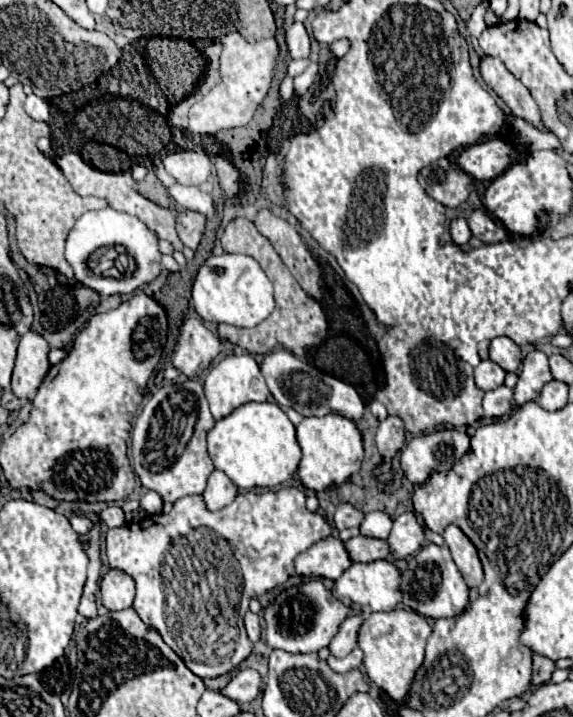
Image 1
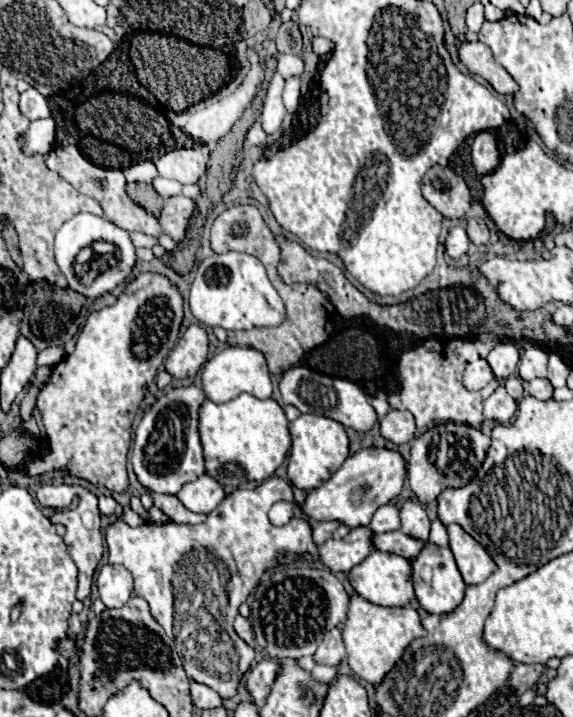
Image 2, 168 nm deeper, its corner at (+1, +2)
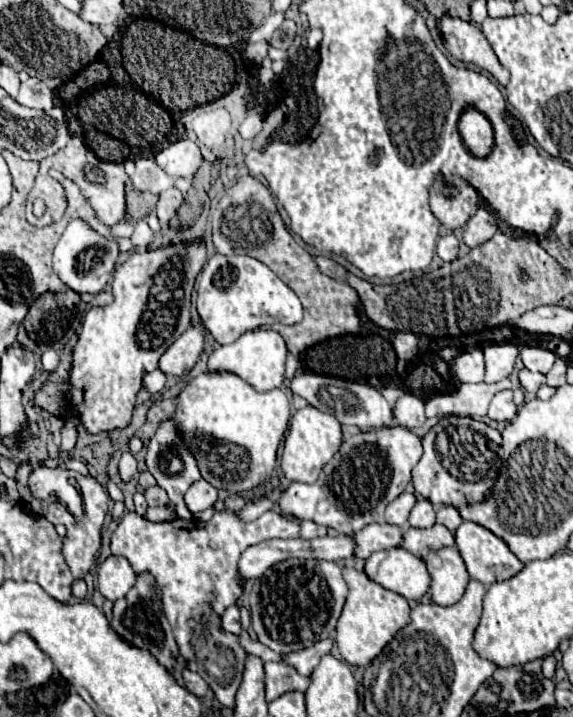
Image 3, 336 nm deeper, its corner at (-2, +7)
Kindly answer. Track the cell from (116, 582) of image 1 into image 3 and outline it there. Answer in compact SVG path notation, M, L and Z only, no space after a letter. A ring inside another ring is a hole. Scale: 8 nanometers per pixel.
M109 556L101 566L99 566L99 592L115 602L123 598L131 586L135 584L135 572L131 564L123 556Z

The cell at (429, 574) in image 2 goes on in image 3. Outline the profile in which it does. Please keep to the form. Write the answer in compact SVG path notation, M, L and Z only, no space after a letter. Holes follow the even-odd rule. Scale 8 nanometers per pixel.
M441 548L439 552L431 552L425 558L427 570L431 574L431 598L439 606L451 606L461 600L465 594L469 576L467 568L463 564L463 558L459 550L453 548Z

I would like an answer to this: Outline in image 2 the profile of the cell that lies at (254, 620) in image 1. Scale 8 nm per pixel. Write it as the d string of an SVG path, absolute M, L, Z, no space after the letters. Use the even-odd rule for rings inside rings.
M238 615L236 621L234 621L234 629L236 629L236 633L238 633L246 643L252 643L252 641L254 641L254 631L252 631L250 621L248 621L246 617Z

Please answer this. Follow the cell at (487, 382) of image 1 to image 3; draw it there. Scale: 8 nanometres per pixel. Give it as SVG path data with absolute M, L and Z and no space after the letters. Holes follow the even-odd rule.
M471 350L453 360L451 372L457 382L483 382L483 352Z

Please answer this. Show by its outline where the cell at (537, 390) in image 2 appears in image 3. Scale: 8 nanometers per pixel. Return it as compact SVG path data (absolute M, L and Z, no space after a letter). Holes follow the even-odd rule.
M523 368L523 370L519 370L519 382L527 392L535 394L539 390L539 386L545 384L545 376L539 372L531 372L531 370Z

